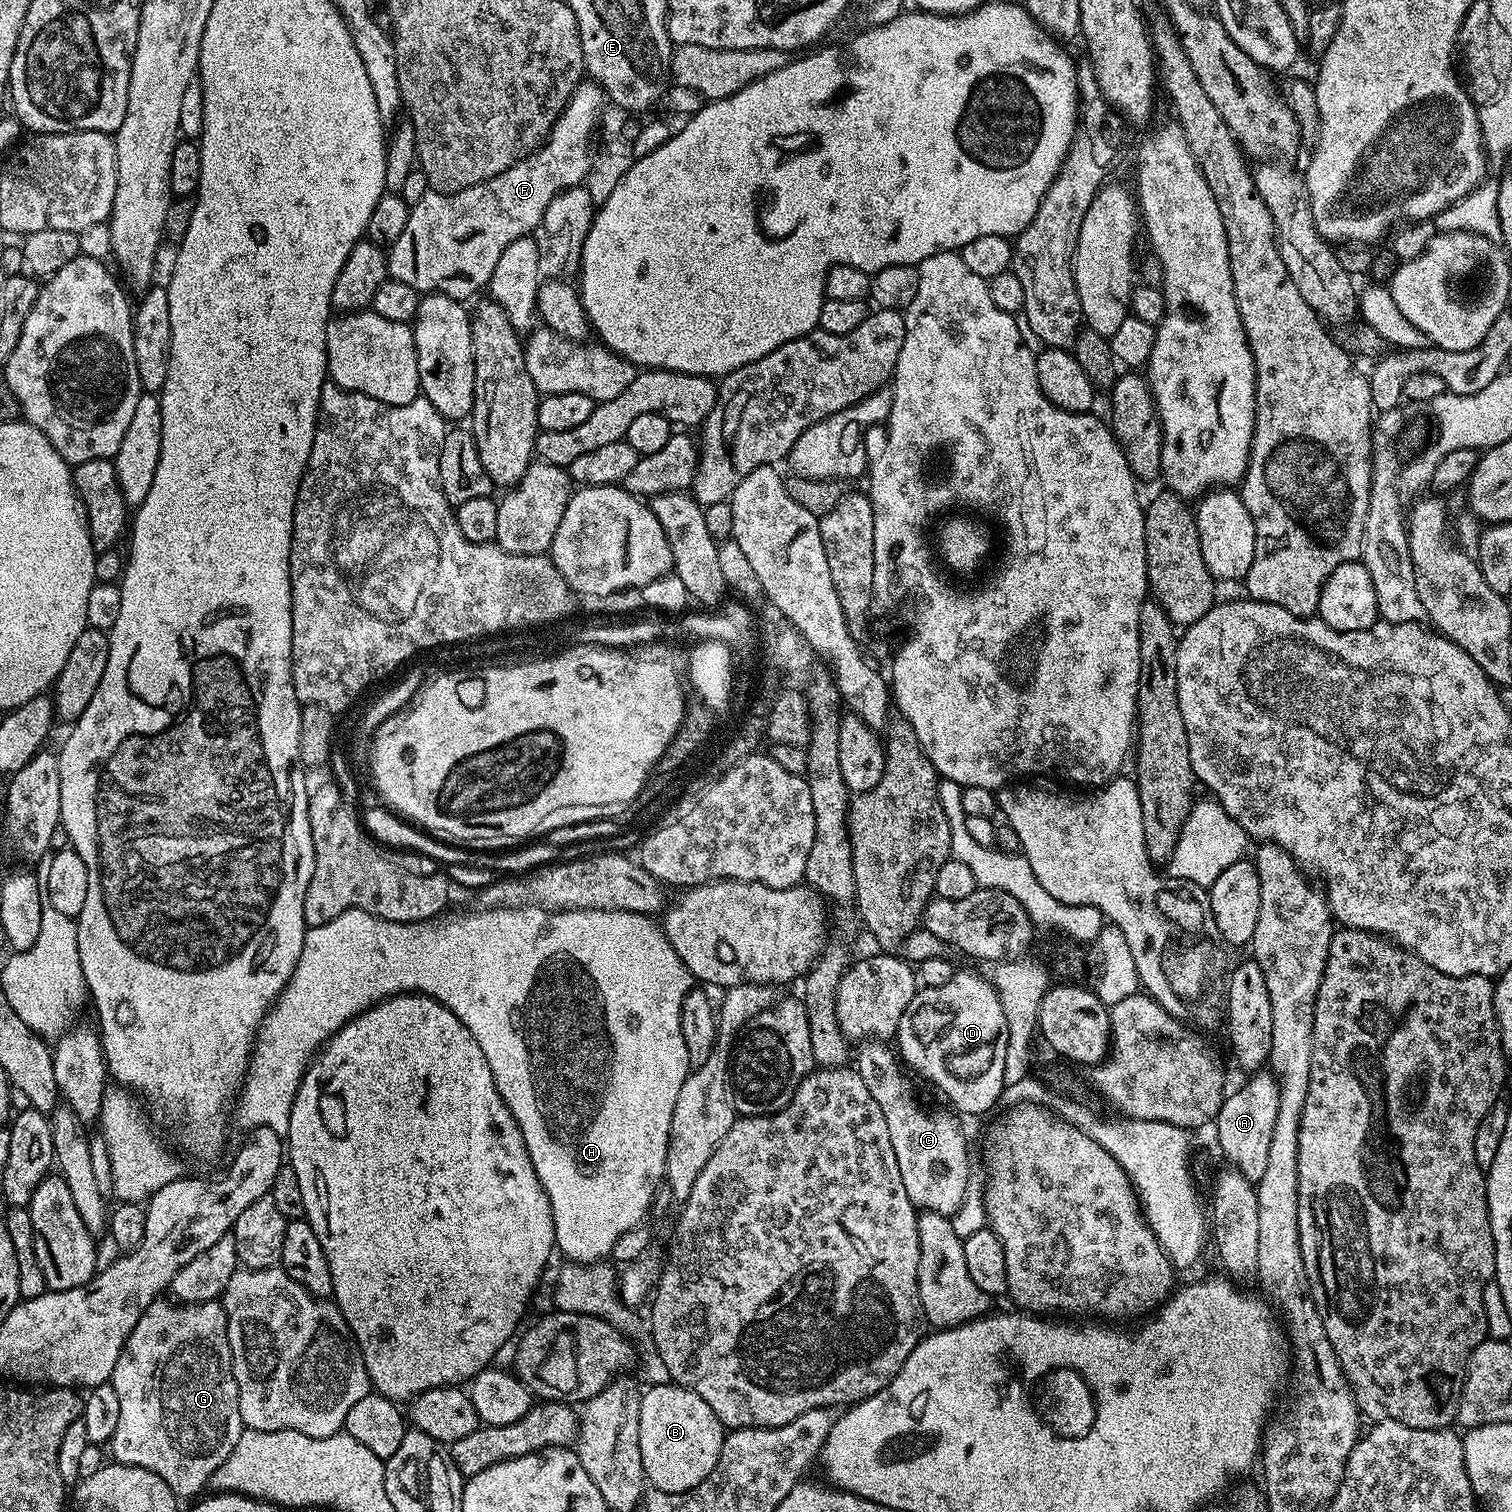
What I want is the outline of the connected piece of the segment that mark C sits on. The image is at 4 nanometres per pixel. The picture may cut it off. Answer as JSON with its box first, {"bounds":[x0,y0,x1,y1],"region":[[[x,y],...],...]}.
{"bounds":[854,1040,968,1218],"region":[[[883,1040],[863,1041],[857,1047],[860,1049],[854,1052],[856,1073],[862,1078],[866,1090],[874,1094],[874,1102],[882,1106],[886,1126],[890,1126],[894,1158],[898,1158],[898,1170],[902,1170],[902,1183],[906,1185],[906,1194],[910,1194],[910,1202],[917,1210],[937,1212],[951,1218],[958,1206],[962,1206],[968,1189],[968,1140],[955,1115],[936,1112],[931,1116],[916,1105],[907,1078],[900,1076],[901,1061],[888,1047]]]}

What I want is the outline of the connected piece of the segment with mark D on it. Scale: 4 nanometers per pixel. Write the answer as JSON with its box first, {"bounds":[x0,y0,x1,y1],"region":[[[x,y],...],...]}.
{"bounds":[894,970,1008,1117],"region":[[[960,970],[943,986],[920,988],[914,994],[914,998],[910,998],[906,1014],[902,1014],[902,1022],[896,1031],[894,1044],[898,1049],[899,1059],[907,1067],[909,1064],[922,1079],[929,1080],[957,1108],[955,1111],[961,1117],[980,1116],[983,1112],[990,1111],[999,1102],[1000,1095],[1006,1091],[1004,1071],[1008,1027],[1006,1014],[1002,1014],[1002,1002],[996,993],[996,985],[989,977],[987,980],[976,972]]]}

